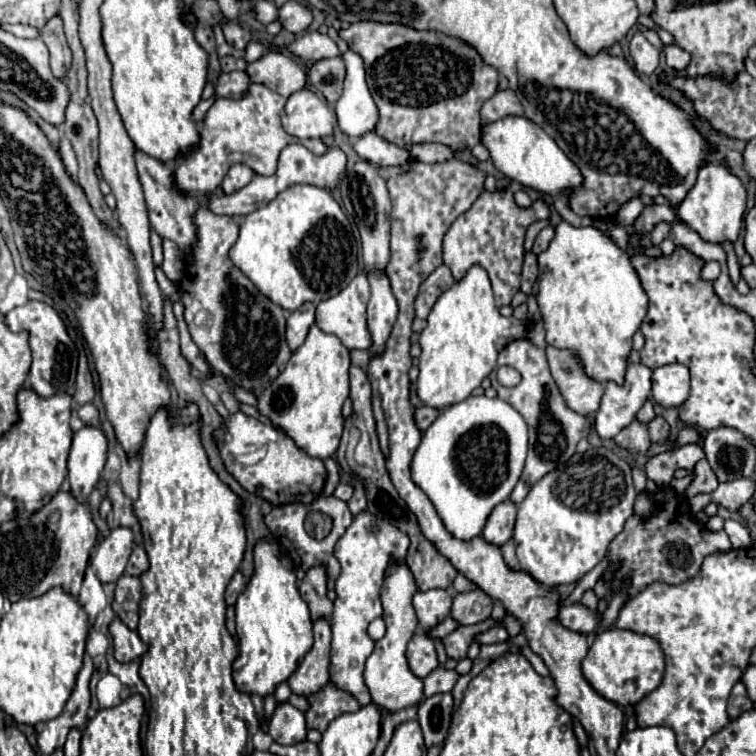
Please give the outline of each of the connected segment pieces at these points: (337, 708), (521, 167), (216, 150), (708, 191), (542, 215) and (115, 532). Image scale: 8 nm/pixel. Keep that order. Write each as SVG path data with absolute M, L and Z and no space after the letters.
M331 683L323 687L319 693L311 695L309 701L311 701L311 707L309 711L305 711L307 729L317 729L321 733L333 719L337 719L337 715L353 713L359 709L359 703L353 695L339 691Z
M507 115L497 123L483 127L481 143L487 147L495 169L507 175L513 181L519 181L525 187L549 193L549 195L567 195L571 189L579 187L583 177L575 163L557 147L557 143L533 121L519 115Z
M251 83L241 99L217 97L203 117L199 143L173 159L175 187L185 195L211 195L235 163L249 165L257 175L273 175L281 149L299 141L281 127L279 113L285 101L285 97L259 83Z
M705 161L697 171L697 181L691 187L689 195L685 195L685 199L679 203L677 215L705 241L711 243L721 243L725 239L735 241L745 215L745 199L747 199L745 187L739 181L739 177L731 173L729 165L717 161Z
M483 191L471 209L463 213L445 233L443 239L443 265L451 269L453 279L461 281L465 271L473 265L481 265L491 279L493 293L495 293L495 305L503 307L509 305L513 295L519 291L519 277L521 277L521 265L523 265L523 241L525 231L531 223L549 219L551 211L545 205L543 199L537 199L531 203L531 207L523 209L517 207L511 191Z
M127 527L111 529L111 533L99 543L91 561L91 571L101 583L115 583L125 567L133 549L133 533Z

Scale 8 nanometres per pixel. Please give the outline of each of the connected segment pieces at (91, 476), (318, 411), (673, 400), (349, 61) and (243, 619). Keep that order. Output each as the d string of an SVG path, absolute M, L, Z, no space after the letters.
M83 427L73 435L71 453L67 459L71 495L79 503L87 503L91 491L99 481L107 459L107 439L99 427Z
M317 325L309 329L305 343L291 355L287 367L257 397L257 411L289 435L299 449L317 459L333 457L343 433L343 401L349 397L349 349Z
M671 363L653 369L653 401L661 407L679 407L689 397L689 369L681 363Z
M345 51L341 57L345 61L347 75L343 83L343 93L335 103L337 125L345 135L359 137L375 129L379 113L365 83L363 59L353 51Z
M259 541L255 545L255 573L247 585L247 589L239 595L235 603L235 623L237 623L237 641L239 655L233 661L233 681L241 693L259 695L261 699L275 693L275 687L289 679L289 675L297 669L297 663L305 657L309 647L313 645L313 623L309 617L309 607L301 599L295 587L295 567L285 549L279 543Z

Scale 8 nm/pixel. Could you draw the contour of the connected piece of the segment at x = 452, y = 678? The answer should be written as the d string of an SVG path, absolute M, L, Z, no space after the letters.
M437 667L435 671L431 671L423 679L423 683L425 683L425 697L431 697L435 693L449 693L457 679L459 679L459 675L455 671L447 671L443 667Z

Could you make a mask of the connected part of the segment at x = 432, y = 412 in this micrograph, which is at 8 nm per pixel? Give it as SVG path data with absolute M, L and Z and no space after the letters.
M419 405L419 407L415 409L415 413L413 413L417 429L419 429L419 431L425 431L425 429L427 429L435 419L437 419L437 415L439 415L437 409L427 407L427 405Z

